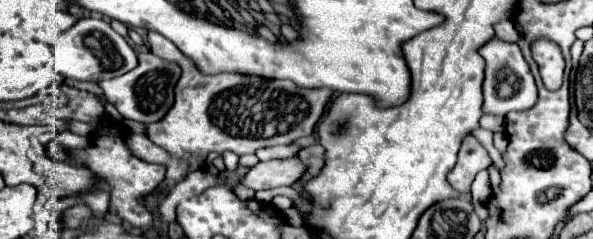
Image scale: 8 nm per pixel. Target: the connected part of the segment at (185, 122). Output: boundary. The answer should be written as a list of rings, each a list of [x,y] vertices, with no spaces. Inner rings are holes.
[[[149,32],[149,46],[155,56],[179,64],[183,72],[175,88],[173,108],[159,122],[147,124],[145,134],[153,144],[165,148],[171,156],[185,160],[189,164],[189,172],[201,170],[209,152],[223,154],[231,150],[237,156],[243,156],[255,154],[255,150],[265,146],[291,144],[301,136],[309,136],[333,94],[333,90],[327,88],[299,88],[291,80],[263,80],[241,74],[201,74],[171,40],[157,32]],[[265,118],[269,118],[271,128],[275,128],[275,134],[269,138],[265,136]]]

